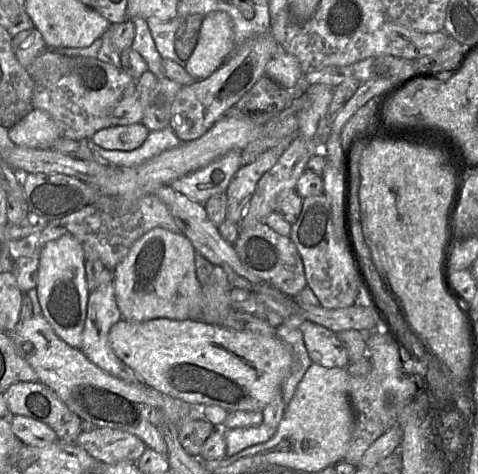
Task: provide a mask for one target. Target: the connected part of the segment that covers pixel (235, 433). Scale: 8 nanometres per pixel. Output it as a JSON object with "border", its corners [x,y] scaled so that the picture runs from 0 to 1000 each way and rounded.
{"border":[[[550,892],[542,899],[471,905],[473,964],[485,964],[517,945],[554,935],[575,914],[577,907],[550,897]]]}

